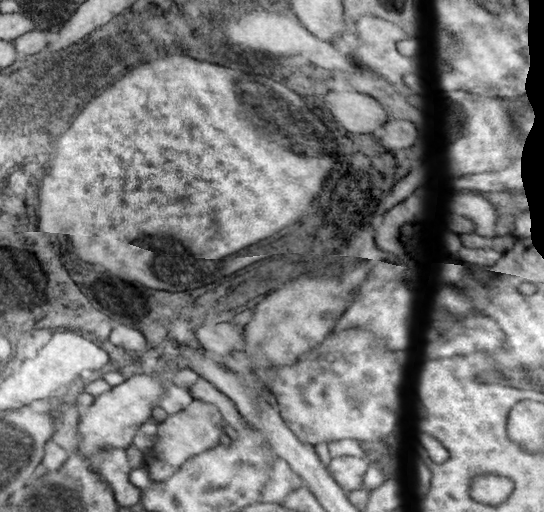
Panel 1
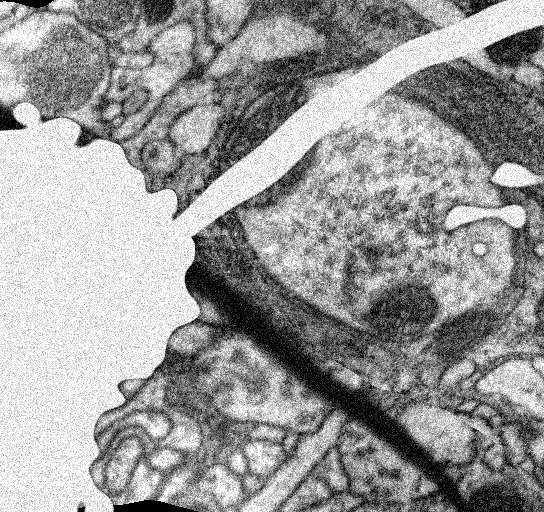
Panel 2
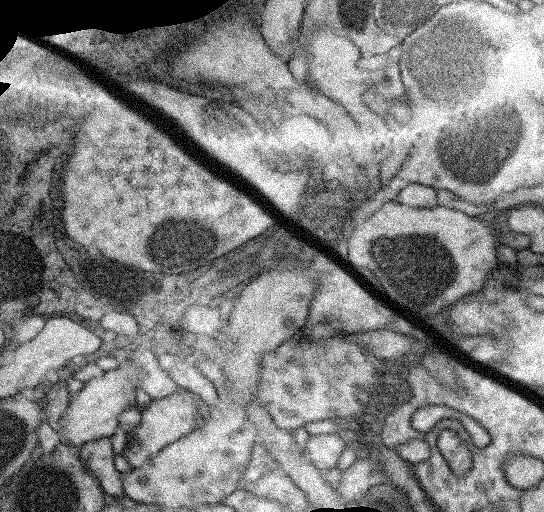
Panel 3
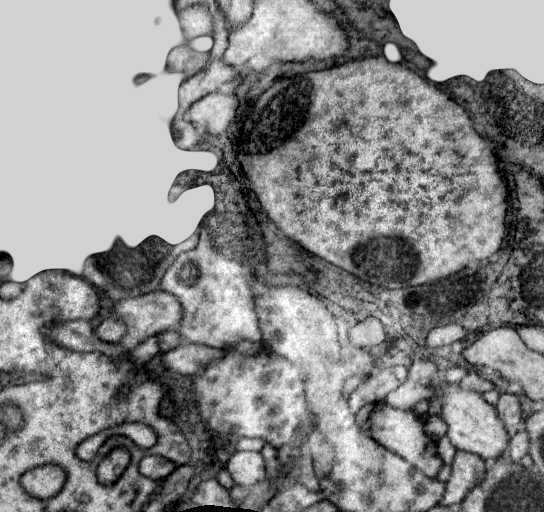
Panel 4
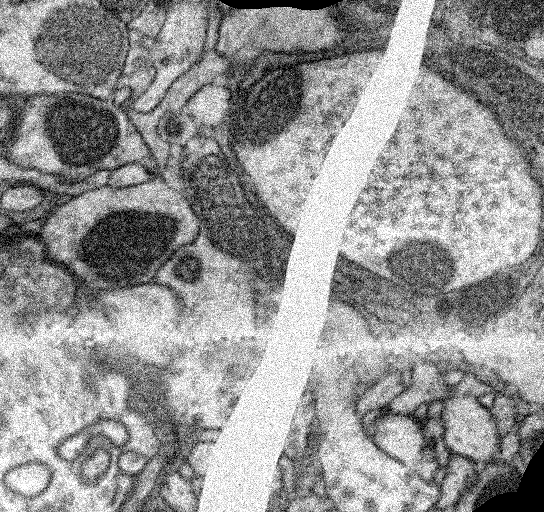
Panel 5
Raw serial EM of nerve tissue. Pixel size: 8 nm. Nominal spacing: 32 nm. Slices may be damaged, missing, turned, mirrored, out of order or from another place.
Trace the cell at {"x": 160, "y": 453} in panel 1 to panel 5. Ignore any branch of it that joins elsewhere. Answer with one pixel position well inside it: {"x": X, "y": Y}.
{"x": 402, "y": 437}

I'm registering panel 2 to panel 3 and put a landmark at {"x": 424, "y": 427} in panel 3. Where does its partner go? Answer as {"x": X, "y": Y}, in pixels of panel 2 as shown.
{"x": 157, "y": 433}

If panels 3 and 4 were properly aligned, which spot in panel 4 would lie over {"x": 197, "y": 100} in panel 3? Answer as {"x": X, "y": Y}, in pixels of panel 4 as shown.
{"x": 316, "y": 74}

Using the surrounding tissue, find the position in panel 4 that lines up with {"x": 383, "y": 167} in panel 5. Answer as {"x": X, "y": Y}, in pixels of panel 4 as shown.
{"x": 349, "y": 161}

